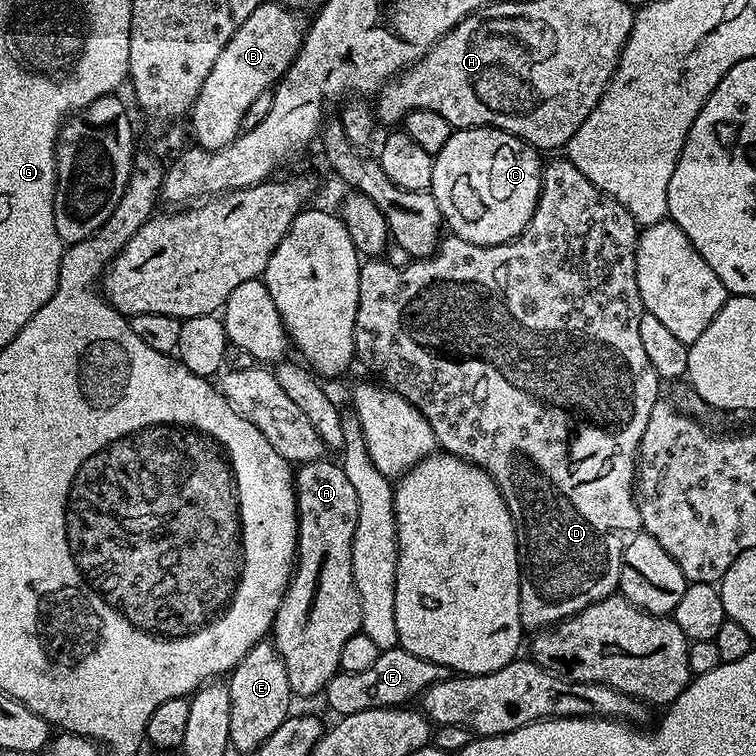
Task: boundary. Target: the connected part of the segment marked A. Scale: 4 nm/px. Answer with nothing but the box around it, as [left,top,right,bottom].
[271,458,362,697]

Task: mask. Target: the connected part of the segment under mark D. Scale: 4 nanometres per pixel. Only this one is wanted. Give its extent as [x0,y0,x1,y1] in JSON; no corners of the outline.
[354,158,662,630]

